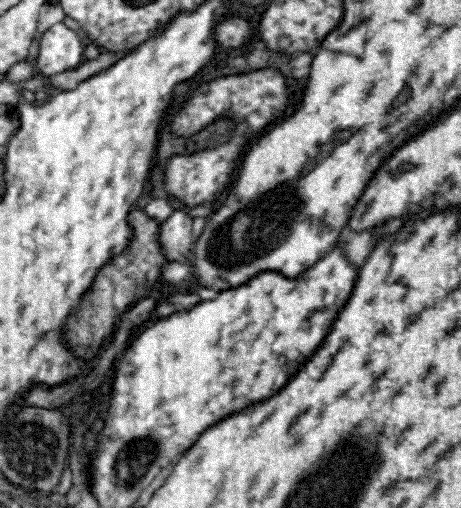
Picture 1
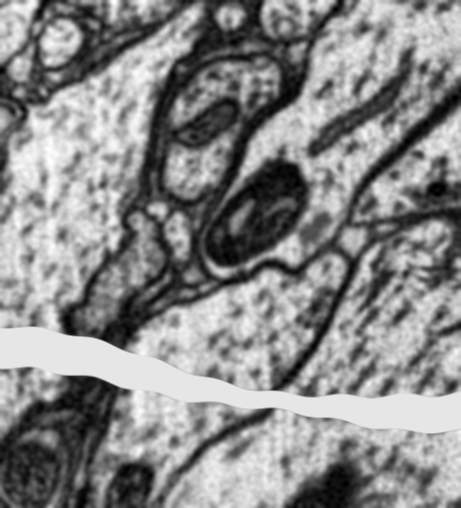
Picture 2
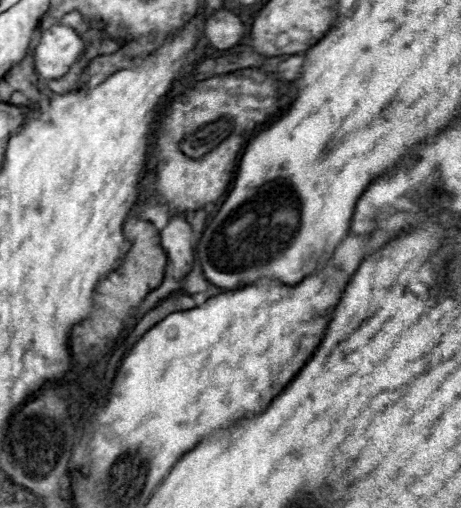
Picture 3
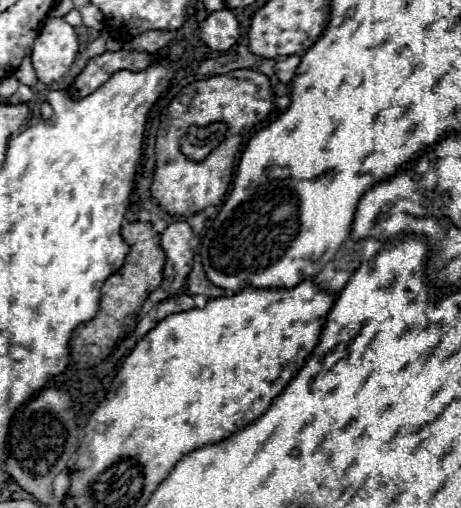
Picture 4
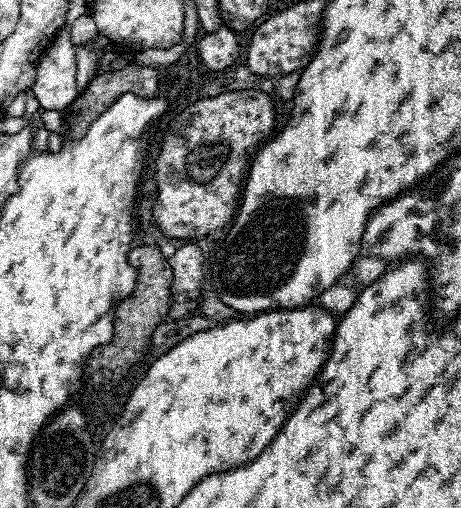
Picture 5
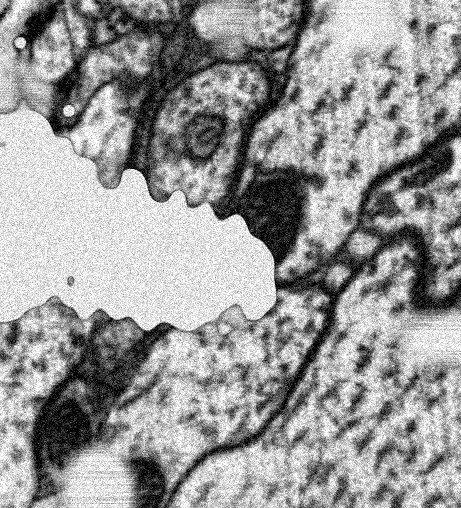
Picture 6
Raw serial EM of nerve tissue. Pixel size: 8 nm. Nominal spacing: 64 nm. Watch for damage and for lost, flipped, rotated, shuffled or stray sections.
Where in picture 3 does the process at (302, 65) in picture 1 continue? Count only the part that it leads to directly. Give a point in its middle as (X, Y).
(291, 69)

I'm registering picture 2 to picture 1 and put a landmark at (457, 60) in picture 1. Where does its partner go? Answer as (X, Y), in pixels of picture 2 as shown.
(460, 29)

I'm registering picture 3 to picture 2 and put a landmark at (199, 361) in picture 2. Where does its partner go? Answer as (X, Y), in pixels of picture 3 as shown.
(198, 372)

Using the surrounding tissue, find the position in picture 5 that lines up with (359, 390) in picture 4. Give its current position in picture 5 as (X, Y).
(373, 404)

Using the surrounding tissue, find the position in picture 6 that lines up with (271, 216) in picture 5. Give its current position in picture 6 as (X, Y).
(271, 186)

